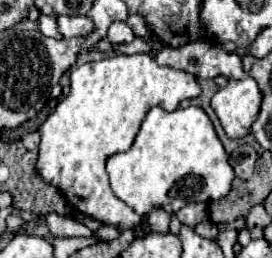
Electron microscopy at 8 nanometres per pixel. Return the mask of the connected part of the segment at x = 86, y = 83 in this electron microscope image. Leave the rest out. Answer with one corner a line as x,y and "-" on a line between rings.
148,53
116,55
112,59
84,63
72,71
68,97
58,103
40,127
42,139
36,171
48,185
54,185
62,193
72,211
100,223
120,223
122,229
132,229
142,217
112,193
104,169
106,159
130,149
150,107
160,105
166,111
174,111
180,101
198,95
200,85
194,75
160,67

